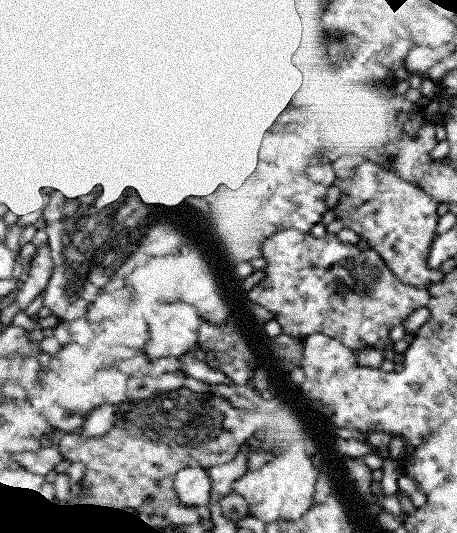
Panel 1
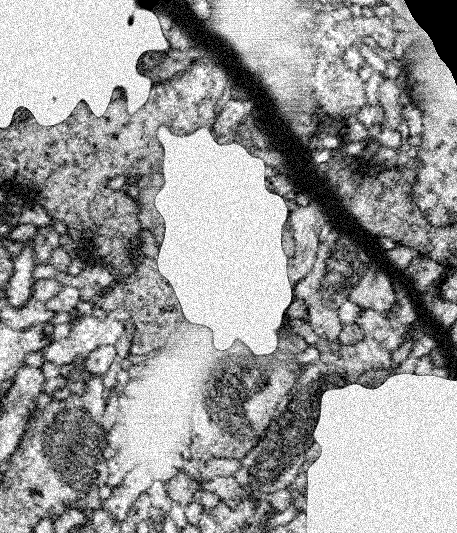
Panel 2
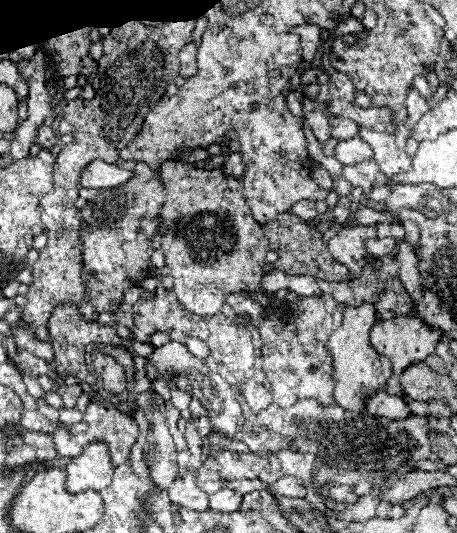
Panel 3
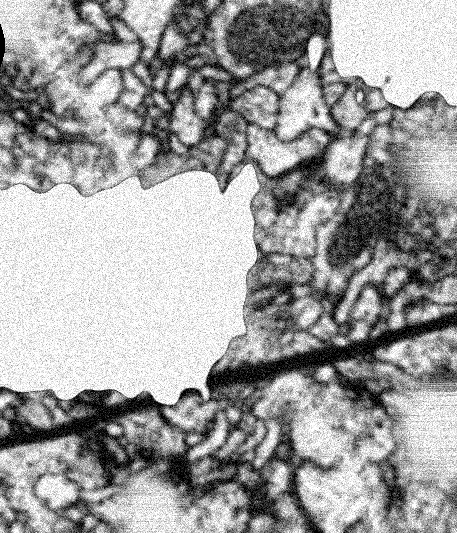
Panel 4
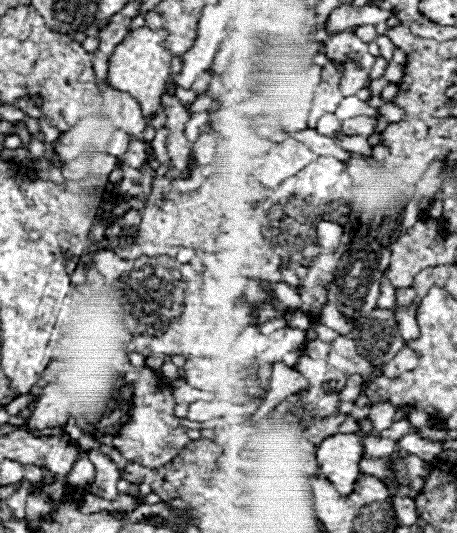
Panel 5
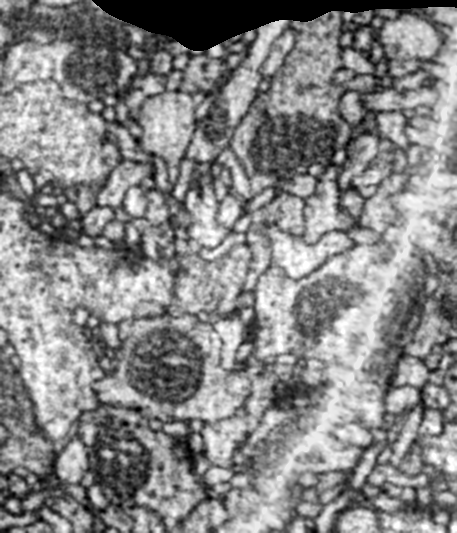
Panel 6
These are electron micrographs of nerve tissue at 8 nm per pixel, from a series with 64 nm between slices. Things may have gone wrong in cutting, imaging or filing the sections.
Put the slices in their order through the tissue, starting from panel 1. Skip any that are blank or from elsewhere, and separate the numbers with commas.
1, 3, 4, 6, 2, 5

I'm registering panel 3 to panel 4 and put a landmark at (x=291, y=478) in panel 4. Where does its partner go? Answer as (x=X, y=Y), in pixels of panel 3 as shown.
(x=48, y=463)

